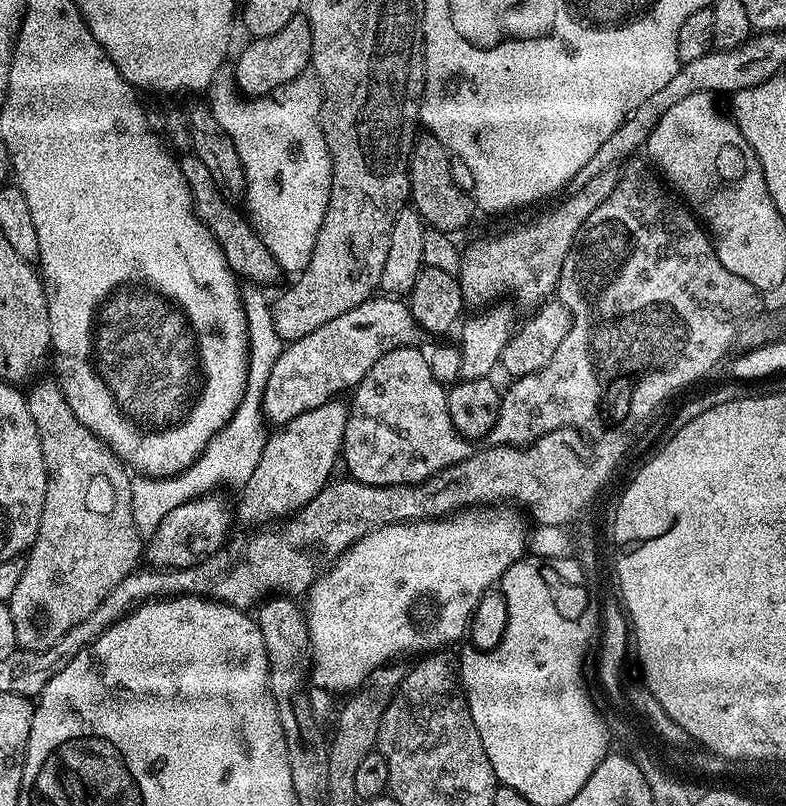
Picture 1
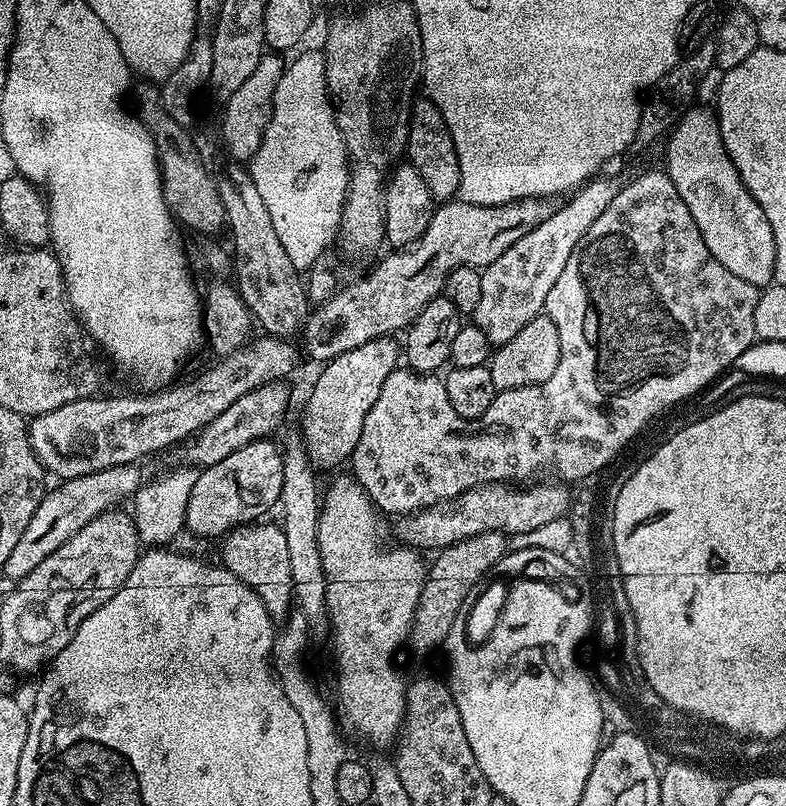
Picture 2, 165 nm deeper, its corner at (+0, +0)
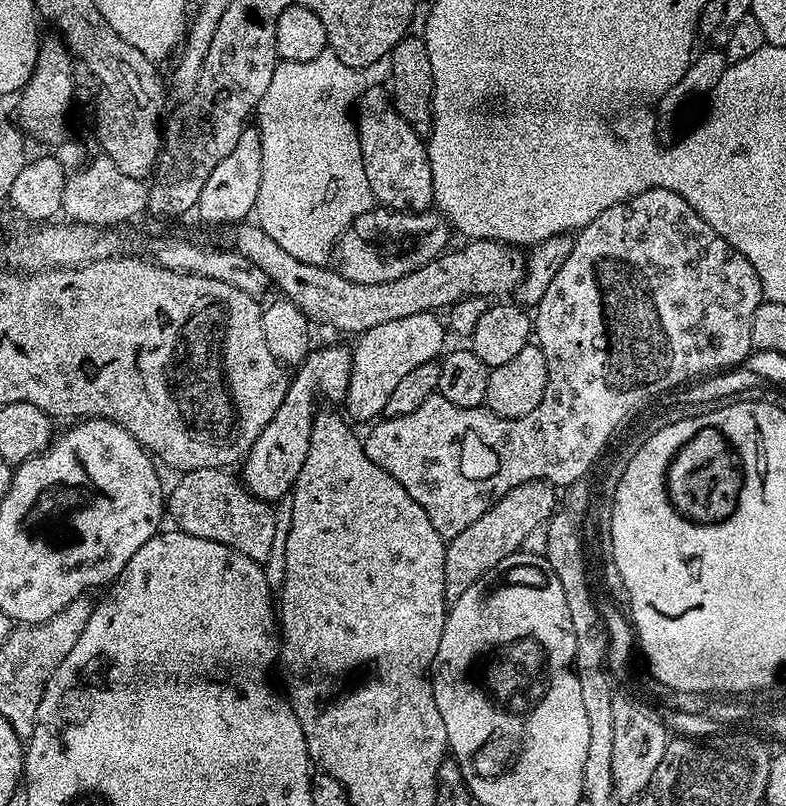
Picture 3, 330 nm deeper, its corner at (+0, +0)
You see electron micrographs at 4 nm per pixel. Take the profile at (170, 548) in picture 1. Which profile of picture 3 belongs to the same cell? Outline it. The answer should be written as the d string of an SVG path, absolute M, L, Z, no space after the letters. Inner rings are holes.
M328 344L325 348L313 347L295 369L288 382L288 393L278 406L278 414L270 420L266 430L258 434L254 446L248 451L242 461L244 476L242 483L248 491L253 492L260 500L280 502L289 495L296 484L298 474L302 474L302 462L306 462L306 454L310 454L310 430L312 419L318 411L316 391L327 376L336 372L336 380L340 386L347 385L348 375L352 369L352 348L344 344Z

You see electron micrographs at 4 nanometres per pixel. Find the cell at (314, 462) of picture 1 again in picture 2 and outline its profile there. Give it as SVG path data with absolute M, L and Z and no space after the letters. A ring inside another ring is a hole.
M391 335L380 336L374 338L372 341L366 342L365 345L358 346L356 349L348 349L345 353L338 354L338 358L327 361L323 365L324 368L320 372L320 377L312 384L312 393L308 396L308 401L304 404L304 421L298 426L298 432L303 436L305 450L308 452L309 462L312 463L316 470L322 468L336 468L340 463L351 461L354 450L358 446L358 438L362 438L362 426L366 423L366 414L370 414L370 406L374 406L374 402L378 402L378 396L382 394L382 386L386 386L386 378L390 378L390 374L401 363L402 348L399 343L395 344L395 339Z

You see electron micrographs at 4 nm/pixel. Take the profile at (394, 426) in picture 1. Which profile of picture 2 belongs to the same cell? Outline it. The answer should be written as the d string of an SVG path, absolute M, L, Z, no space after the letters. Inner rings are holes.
M667 171L644 172L641 176L633 178L629 184L621 187L618 198L598 214L590 230L582 234L581 241L574 247L570 260L563 267L562 274L550 289L546 297L544 312L558 326L560 339L560 357L554 374L546 378L538 386L522 386L505 392L497 391L494 402L490 402L490 410L478 420L467 420L450 406L450 398L446 395L446 386L443 379L436 374L421 374L409 370L404 366L397 366L386 378L386 386L382 386L382 394L378 402L370 406L370 414L366 414L366 423L362 426L362 438L358 438L358 446L354 450L350 461L351 475L366 490L372 503L385 514L411 514L420 512L423 508L432 508L456 496L461 496L466 490L477 488L483 484L499 484L501 482L528 482L535 472L544 467L553 468L559 479L584 480L595 472L600 472L616 455L624 450L626 439L635 441L640 431L651 422L652 416L659 414L663 408L671 404L680 404L687 396L700 392L709 387L717 378L728 372L736 363L736 359L752 344L757 342L754 328L754 310L758 306L761 289L756 288L738 274L730 274L710 250L706 250L706 242L702 242L702 234L698 230L698 222L690 215L690 210L682 198L678 198L678 190L674 190L674 182L668 177Z

